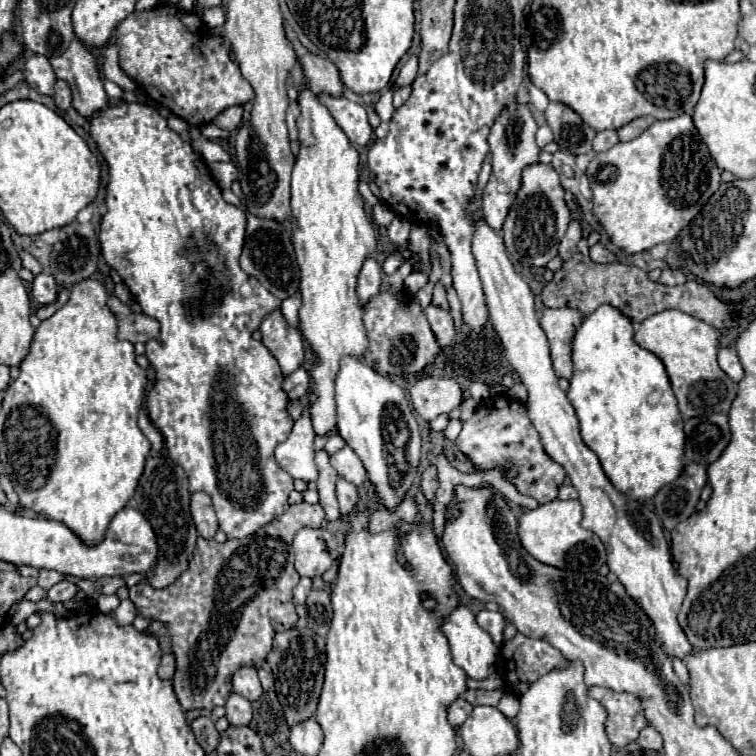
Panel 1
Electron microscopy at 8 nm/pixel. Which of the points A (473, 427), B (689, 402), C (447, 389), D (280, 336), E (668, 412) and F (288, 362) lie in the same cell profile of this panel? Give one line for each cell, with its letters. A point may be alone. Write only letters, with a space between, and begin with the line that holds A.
A
B
C
D F
E

